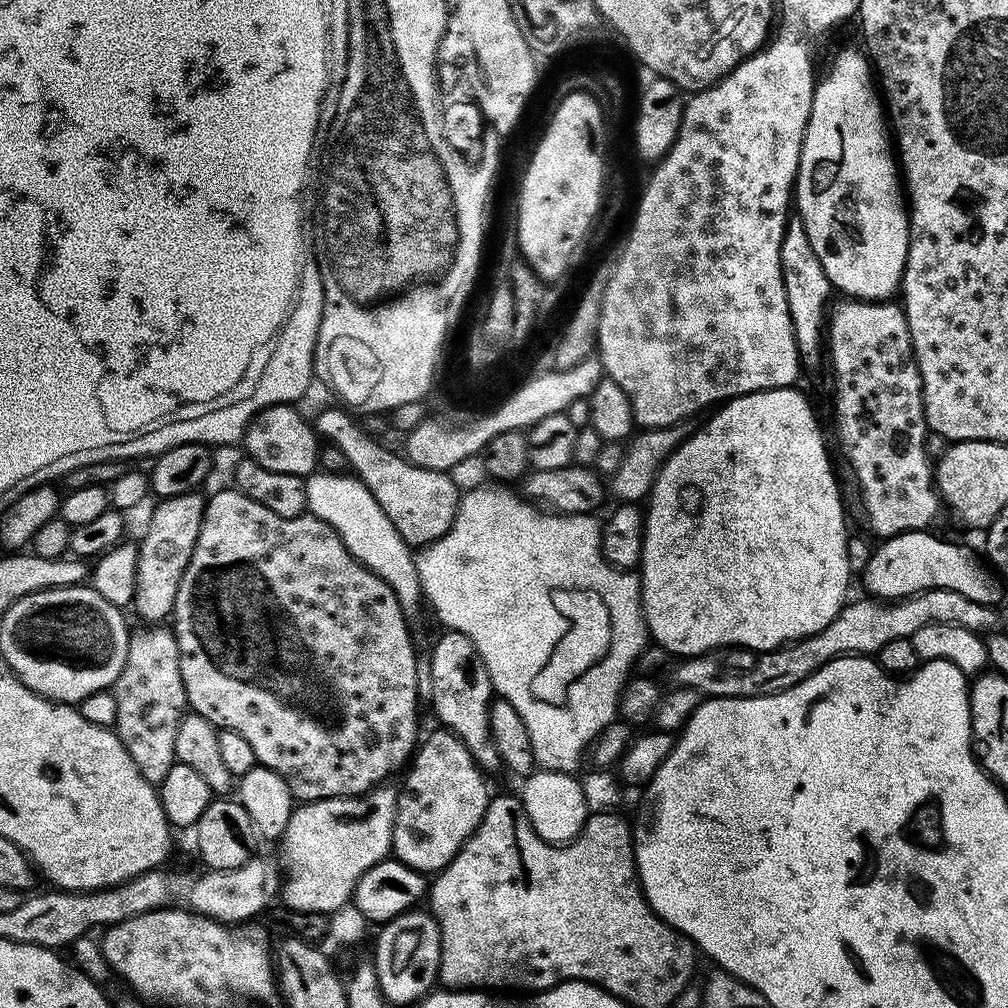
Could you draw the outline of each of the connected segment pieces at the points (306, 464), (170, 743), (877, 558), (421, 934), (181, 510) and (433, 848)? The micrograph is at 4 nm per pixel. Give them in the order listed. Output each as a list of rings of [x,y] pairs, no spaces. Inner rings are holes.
[[[275,404],[262,410],[244,429],[242,445],[254,462],[274,470],[278,474],[298,474],[305,478],[317,471],[318,433],[311,423],[304,421],[299,407]]]
[[[144,626],[141,632],[133,631],[129,635],[126,662],[114,691],[118,702],[114,731],[130,758],[140,767],[142,778],[159,786],[176,760],[174,734],[186,712],[178,642],[171,627]]]
[[[928,530],[903,532],[877,543],[880,545],[875,545],[868,564],[862,571],[864,588],[868,591],[865,593],[887,602],[905,600],[919,592],[941,588],[966,594],[966,598],[979,604],[999,605],[999,600],[1004,596],[1004,584],[999,580],[1001,577],[983,559],[980,561],[970,549],[963,548],[960,544],[951,544],[940,536],[931,536],[932,534]]]
[[[420,911],[398,914],[377,931],[380,933],[376,936],[374,963],[382,994],[389,1005],[415,1005],[433,991],[440,975],[440,928],[431,911]]]
[[[194,491],[163,498],[148,520],[148,533],[138,544],[136,593],[131,602],[131,607],[136,608],[144,622],[164,622],[171,617],[182,574],[194,554],[194,542],[198,542],[204,521],[206,500],[200,495],[199,491]]]
[[[447,730],[439,731],[440,732],[432,732],[425,740],[423,737],[423,739],[419,741],[418,747],[411,757],[410,763],[407,765],[406,773],[408,772],[408,781],[405,782],[404,789],[402,787],[399,789],[396,798],[396,817],[394,818],[394,830],[392,831],[392,852],[394,853],[395,859],[400,860],[406,866],[410,866],[415,872],[423,872],[425,874],[441,872],[442,869],[455,858],[458,850],[462,850],[462,846],[470,838],[470,834],[474,834],[474,830],[482,822],[490,799],[488,784],[484,781],[484,779],[486,779],[486,773],[484,769],[476,763],[476,759],[470,754],[468,747],[466,747],[453,732]]]

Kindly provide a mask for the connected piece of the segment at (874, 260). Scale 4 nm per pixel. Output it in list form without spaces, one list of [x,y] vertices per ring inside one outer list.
[[[863,51],[838,53],[832,60],[832,69],[825,76],[819,77],[816,93],[812,99],[812,109],[806,126],[806,134],[802,142],[802,154],[800,155],[800,165],[798,166],[794,189],[794,208],[800,219],[804,221],[806,234],[810,234],[810,246],[814,246],[814,254],[822,262],[823,269],[826,270],[833,289],[851,299],[882,302],[893,297],[891,295],[894,290],[897,291],[903,281],[904,264],[908,261],[910,212],[906,207],[905,193],[902,191],[902,176],[898,171],[898,160],[894,155],[893,145],[890,143],[890,128],[886,123],[886,112],[882,107],[877,85],[874,83],[874,72],[870,67],[870,61]]]

